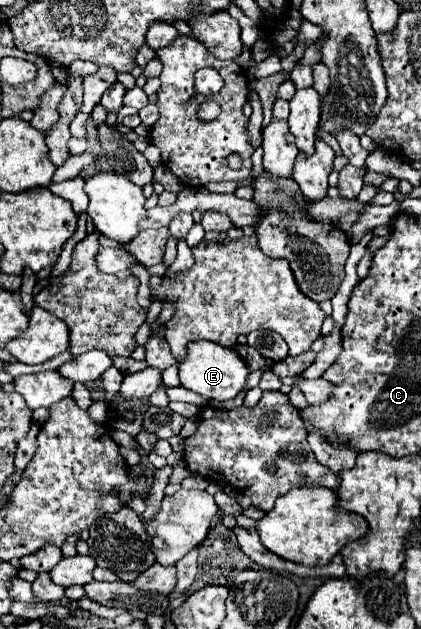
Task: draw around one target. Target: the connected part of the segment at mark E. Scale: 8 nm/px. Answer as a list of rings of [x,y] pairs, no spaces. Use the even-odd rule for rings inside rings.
[[[209,340],[189,344],[189,358],[179,364],[181,386],[201,394],[207,400],[235,398],[237,394],[241,394],[245,390],[247,376],[249,376],[249,366],[247,366],[245,358],[241,358],[237,354],[237,350],[217,346],[215,342],[209,342]]]

